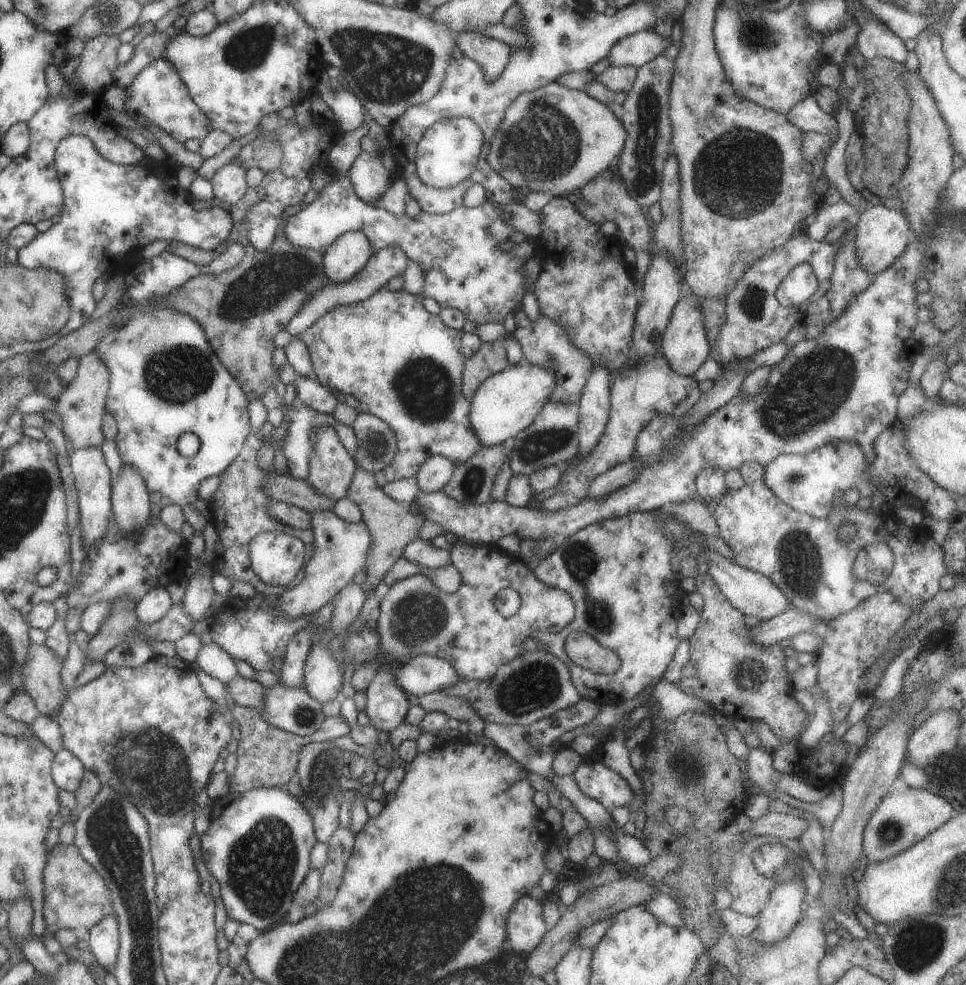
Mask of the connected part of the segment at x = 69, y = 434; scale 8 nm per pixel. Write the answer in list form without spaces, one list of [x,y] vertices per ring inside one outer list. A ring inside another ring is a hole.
[[[93,351],[78,358],[73,380],[54,399],[53,411],[61,421],[60,429],[73,449],[99,448],[102,440],[102,418],[108,387],[108,370]]]

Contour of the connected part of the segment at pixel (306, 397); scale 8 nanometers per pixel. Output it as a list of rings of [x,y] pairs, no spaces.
[[[310,376],[297,378],[294,390],[295,396],[301,400],[301,404],[311,407],[317,412],[329,414],[335,408],[335,396],[326,386],[312,381]]]

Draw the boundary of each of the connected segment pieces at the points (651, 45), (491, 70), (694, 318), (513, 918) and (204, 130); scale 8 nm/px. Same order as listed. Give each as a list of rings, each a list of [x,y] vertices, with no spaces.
[[[651,30],[637,31],[612,44],[606,58],[614,67],[631,65],[638,68],[659,55],[667,45],[670,45],[669,37],[663,38]]]
[[[463,31],[456,34],[454,45],[461,54],[474,60],[482,70],[487,82],[495,80],[511,54],[511,48],[502,41],[482,35],[477,31]]]
[[[691,292],[683,293],[671,309],[671,314],[663,329],[660,346],[657,350],[665,357],[671,370],[674,370],[677,374],[689,377],[703,364],[703,361],[709,356],[710,349],[706,339],[704,324],[702,323],[700,298]]]
[[[528,896],[521,897],[505,919],[506,949],[511,953],[526,956],[539,944],[548,927],[542,919],[542,906],[539,901]]]
[[[159,57],[142,68],[133,80],[124,88],[123,117],[134,128],[144,127],[146,123],[158,126],[175,140],[185,142],[187,139],[201,140],[208,133],[206,114],[191,100],[183,82],[180,81],[175,67]]]

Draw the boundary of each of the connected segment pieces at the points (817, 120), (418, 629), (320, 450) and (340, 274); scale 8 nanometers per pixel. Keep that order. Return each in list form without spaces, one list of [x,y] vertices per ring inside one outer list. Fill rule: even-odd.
[[[811,94],[790,106],[784,116],[787,122],[796,126],[800,131],[829,133],[833,138],[837,136],[834,118],[819,108]]]
[[[452,544],[449,560],[460,574],[461,584],[455,592],[444,593],[435,588],[422,574],[416,574],[394,582],[377,604],[378,617],[375,626],[378,650],[385,661],[397,665],[415,654],[429,655],[447,661],[455,669],[459,679],[489,680],[498,666],[513,660],[523,652],[522,643],[529,638],[530,632],[554,634],[567,626],[573,618],[574,604],[569,595],[564,590],[547,586],[537,580],[518,555],[506,553],[495,545]],[[501,588],[512,588],[520,598],[519,608],[509,617],[503,617],[493,607],[495,594]]]
[[[319,427],[312,436],[312,449],[304,481],[316,492],[340,502],[345,498],[356,464],[352,456],[343,448],[331,427]]]
[[[347,231],[340,234],[323,252],[324,275],[331,284],[346,281],[363,268],[371,255],[366,236],[359,231]]]

